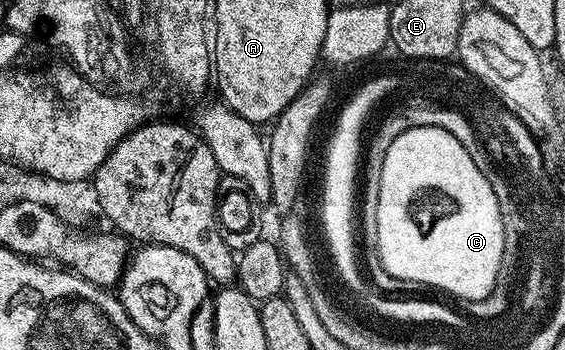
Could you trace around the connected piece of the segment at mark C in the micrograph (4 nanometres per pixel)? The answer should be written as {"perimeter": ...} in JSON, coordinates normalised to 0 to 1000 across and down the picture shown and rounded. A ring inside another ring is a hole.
{"perimeter":[[[729,360],[708,369],[696,406],[676,434],[680,440],[674,443],[673,460],[673,560],[667,563],[667,663],[660,671],[660,691],[671,711],[671,749],[678,757],[680,777],[694,783],[699,794],[708,794],[713,806],[743,806],[749,817],[772,817],[773,826],[786,829],[786,843],[827,854],[830,863],[851,860],[864,849],[880,800],[881,771],[888,760],[894,674],[880,566],[873,560],[873,537],[865,526],[865,514],[858,514],[851,480],[844,480],[844,469],[837,469],[837,446],[830,446],[830,434],[823,434],[823,423],[816,423],[812,403],[802,389],[795,389],[795,377],[765,360]]]}

